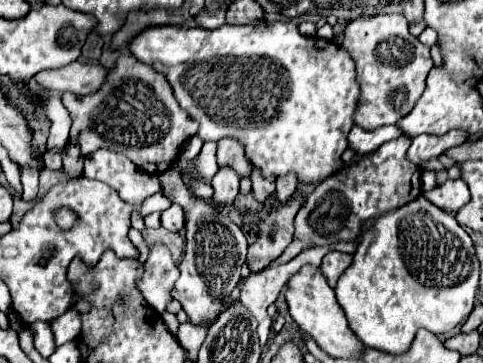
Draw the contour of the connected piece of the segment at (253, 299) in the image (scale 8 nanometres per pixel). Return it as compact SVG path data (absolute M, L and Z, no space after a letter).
M356 238L356 240L352 240L352 242L322 246L322 248L308 248L308 250L304 250L300 256L296 256L292 262L288 262L288 264L278 264L278 266L272 264L272 266L268 266L264 272L250 274L250 276L244 280L244 284L242 284L242 288L240 288L240 302L242 302L242 304L252 312L252 316L258 320L258 336L260 336L260 344L262 344L262 346L266 346L266 342L268 342L268 338L270 338L270 328L272 328L272 320L270 320L270 316L268 316L266 310L268 310L270 304L274 304L274 300L278 298L278 294L280 294L282 286L288 282L288 278L290 278L292 274L296 274L296 270L300 270L302 264L320 266L322 258L324 258L328 252L332 252L332 250L340 250L340 252L354 254L358 242L360 242L360 238Z

